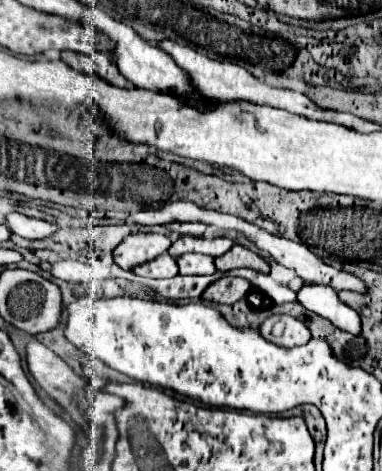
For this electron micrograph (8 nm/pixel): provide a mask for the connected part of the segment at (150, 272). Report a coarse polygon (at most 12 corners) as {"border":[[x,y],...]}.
{"border":[[164,253],[132,269],[136,275],[168,279],[178,275],[176,261]]}

